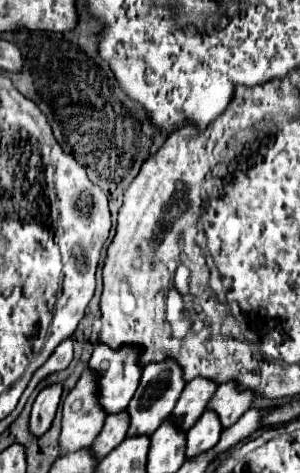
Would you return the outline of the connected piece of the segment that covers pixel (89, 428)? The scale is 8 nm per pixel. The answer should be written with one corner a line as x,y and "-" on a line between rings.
87,367
63,403
61,453
89,447
101,433
107,413
99,407
99,375

